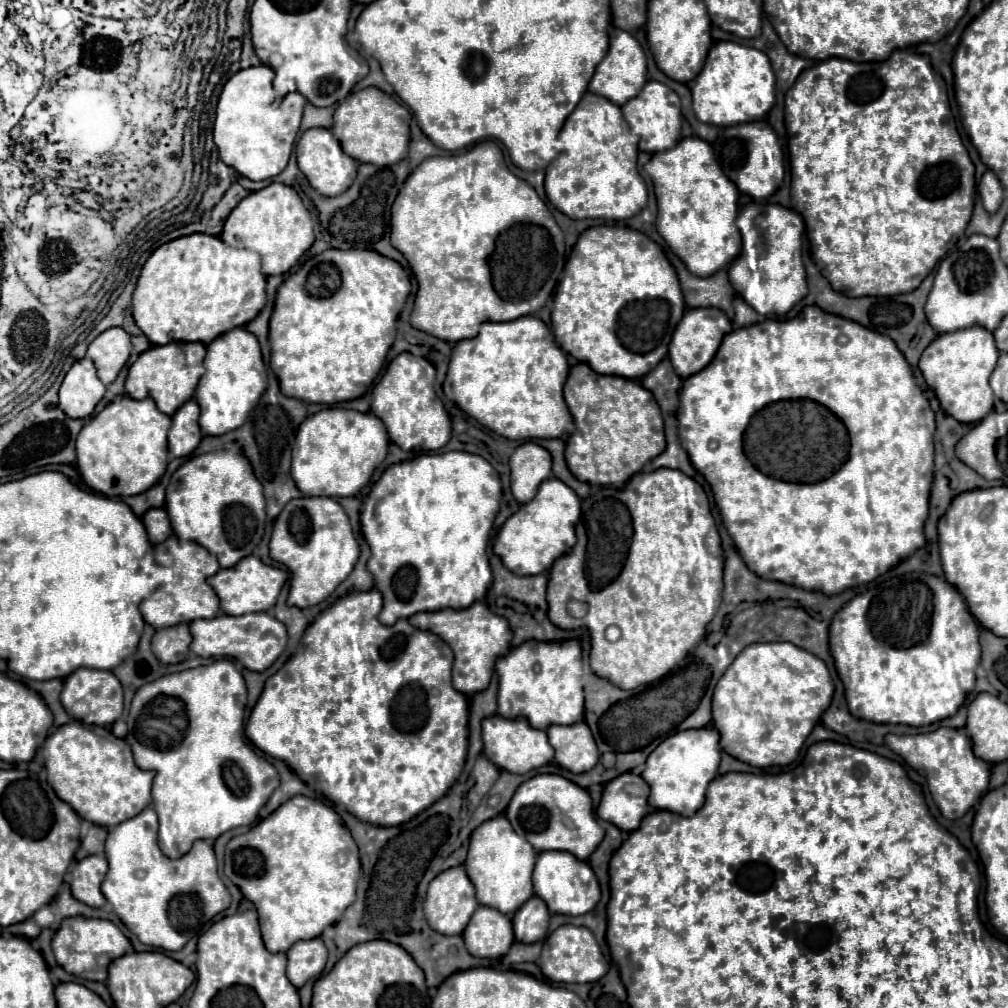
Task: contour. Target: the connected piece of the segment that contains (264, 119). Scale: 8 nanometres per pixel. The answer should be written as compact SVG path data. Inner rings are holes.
M268 65L240 69L226 81L216 105L214 143L220 159L252 181L276 177L288 165L304 105L306 97L302 93L288 93L282 101L274 97Z

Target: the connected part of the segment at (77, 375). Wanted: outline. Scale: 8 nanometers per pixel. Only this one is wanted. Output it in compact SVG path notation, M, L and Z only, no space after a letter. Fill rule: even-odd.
M88 357L78 359L60 385L60 409L72 419L90 417L104 393L106 385L98 379L94 363Z

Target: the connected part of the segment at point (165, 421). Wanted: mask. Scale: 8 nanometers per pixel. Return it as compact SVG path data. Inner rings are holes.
M128 395L116 397L112 403L108 403L96 417L92 417L90 423L82 427L76 439L76 467L82 473L84 483L106 495L106 497L128 497L138 495L150 489L158 479L164 475L168 465L168 441L166 433L170 427L170 417L166 413L160 413L156 409L156 403L146 397L144 401L136 401Z

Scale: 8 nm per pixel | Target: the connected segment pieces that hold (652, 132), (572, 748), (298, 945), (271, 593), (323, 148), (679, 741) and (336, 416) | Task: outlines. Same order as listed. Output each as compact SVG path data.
M648 81L644 89L628 103L622 105L624 119L628 121L632 133L640 137L640 149L648 153L658 153L664 149L670 149L680 139L680 127L682 127L682 111L680 111L680 99L678 95L658 81Z
M580 721L574 725L552 725L548 731L550 745L556 751L556 763L572 773L590 771L598 763L598 747L590 727Z
M320 937L308 941L296 941L288 949L288 967L286 977L292 981L294 987L302 987L308 979L316 979L326 967L326 945Z
M248 555L244 557L244 561L240 561L240 565L234 565L232 569L220 569L216 575L208 579L208 583L220 597L220 607L226 615L244 615L250 611L270 611L286 579L288 573L284 569L266 565L258 557Z
M316 127L316 129L308 129L306 133L302 133L296 145L296 157L298 157L298 169L306 175L310 185L324 197L334 197L334 195L344 193L344 189L348 189L348 185L352 185L356 177L358 161L348 157L344 149L340 149L340 143L334 139L330 129Z
M712 727L686 729L666 737L646 759L646 769L642 773L644 781L650 785L648 803L654 809L664 809L692 817L702 805L708 783L716 777L720 765L720 735Z
M328 407L306 417L292 447L292 479L304 495L352 497L372 477L388 451L388 433L374 413Z

